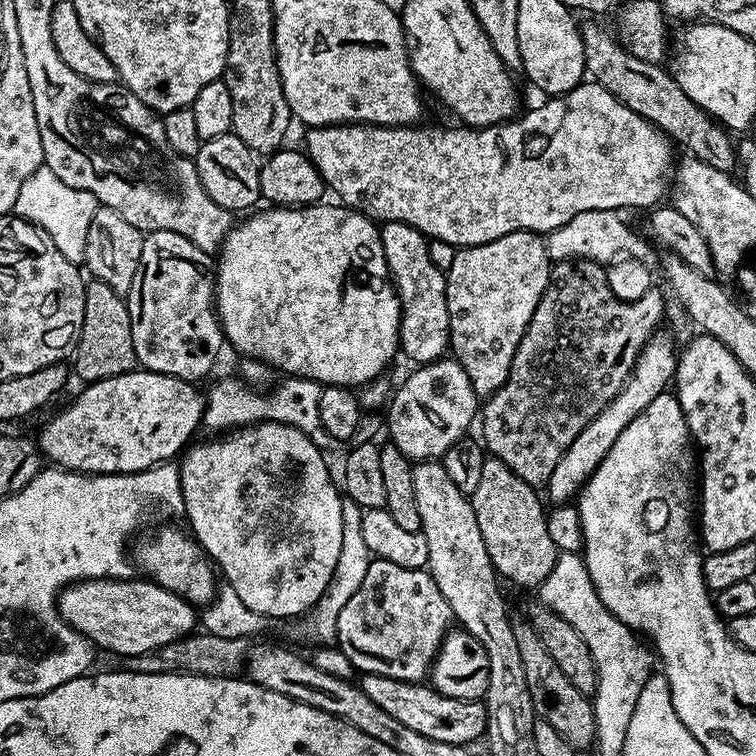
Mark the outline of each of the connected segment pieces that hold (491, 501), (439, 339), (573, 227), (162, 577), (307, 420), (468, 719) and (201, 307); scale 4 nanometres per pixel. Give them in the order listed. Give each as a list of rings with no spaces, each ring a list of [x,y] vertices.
[[[488,458],[482,466],[478,490],[470,497],[474,518],[478,518],[478,530],[482,530],[482,542],[486,542],[486,554],[490,554],[490,562],[497,573],[505,581],[513,580],[532,590],[539,589],[550,570],[554,570],[558,555],[554,541],[550,539],[550,530],[546,530],[545,505],[540,505],[536,492],[537,489],[522,482],[506,462]]]
[[[383,221],[379,225],[382,250],[386,254],[388,275],[396,286],[396,293],[400,299],[400,346],[399,351],[404,352],[412,360],[417,360],[417,365],[423,366],[441,359],[449,351],[448,339],[448,311],[446,310],[446,275],[445,269],[440,268],[432,261],[432,252],[428,249],[429,237],[424,236],[414,226],[406,222]]]
[[[588,210],[576,214],[570,222],[547,235],[545,244],[549,259],[554,262],[580,259],[609,264],[625,256],[642,262],[647,268],[657,269],[660,264],[657,249],[649,241],[644,242],[619,216],[617,211],[608,210]]]
[[[164,522],[151,530],[145,531],[143,533],[145,536],[142,537],[143,535],[141,535],[131,545],[131,559],[134,561],[135,567],[139,571],[141,568],[144,571],[141,573],[147,579],[153,580],[158,586],[178,594],[193,606],[207,606],[216,599],[218,576],[214,571],[214,565],[208,559],[199,542],[196,541],[195,536],[189,534],[183,527],[181,527],[182,529],[175,528],[172,524],[175,523]]]
[[[228,376],[220,380],[209,392],[206,392],[206,411],[202,421],[203,427],[209,428],[209,433],[224,434],[229,430],[242,428],[250,424],[259,424],[274,421],[284,425],[294,425],[302,430],[314,444],[323,451],[330,451],[334,441],[321,428],[321,419],[318,415],[319,399],[323,385],[316,380],[304,379],[301,376],[283,377],[272,390],[251,392],[249,385],[236,376]]]
[[[365,672],[359,677],[358,686],[375,702],[390,718],[402,722],[410,730],[425,738],[434,738],[434,742],[450,742],[461,746],[472,746],[476,739],[483,737],[488,730],[488,711],[483,699],[467,700],[466,698],[450,698],[437,688],[424,682],[411,684],[398,678],[386,678],[382,674]]]
[[[149,232],[144,236],[142,254],[134,282],[126,297],[130,310],[130,334],[134,338],[136,363],[141,369],[193,382],[211,370],[226,341],[216,318],[216,273],[214,260],[194,242],[173,232]]]

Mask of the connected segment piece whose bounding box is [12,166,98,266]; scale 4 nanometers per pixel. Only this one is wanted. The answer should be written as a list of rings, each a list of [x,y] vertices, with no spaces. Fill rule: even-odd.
[[[41,166],[34,170],[34,174],[30,174],[30,178],[26,178],[26,182],[22,182],[22,190],[18,190],[12,212],[36,225],[56,247],[58,254],[66,258],[66,262],[80,266],[84,264],[86,234],[90,234],[90,222],[94,222],[97,207],[94,194],[66,186],[66,182],[62,182],[62,178],[54,174],[54,170]]]

